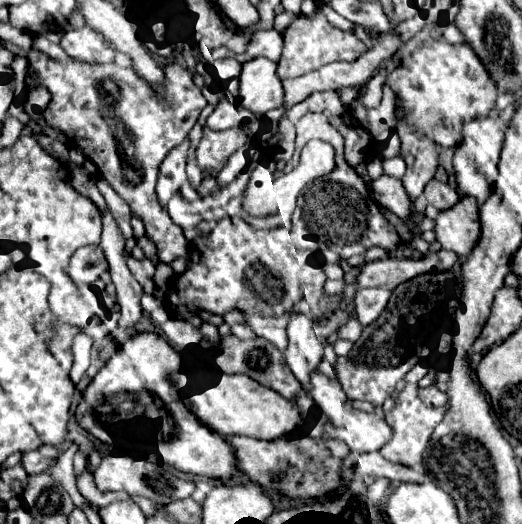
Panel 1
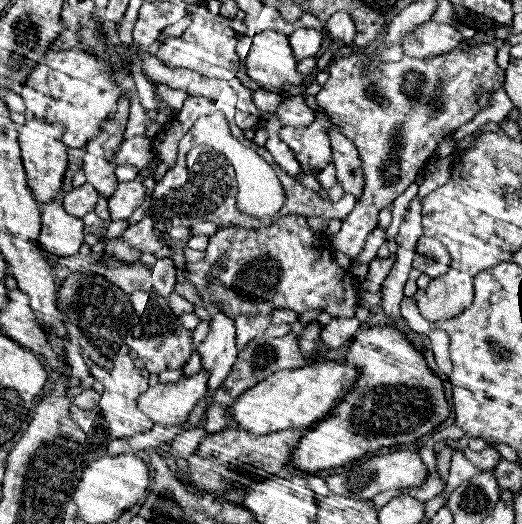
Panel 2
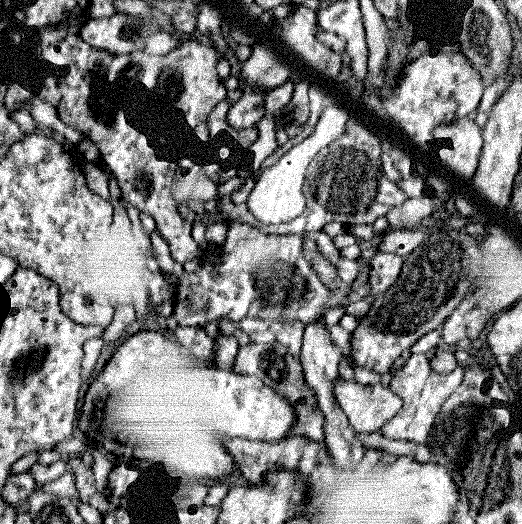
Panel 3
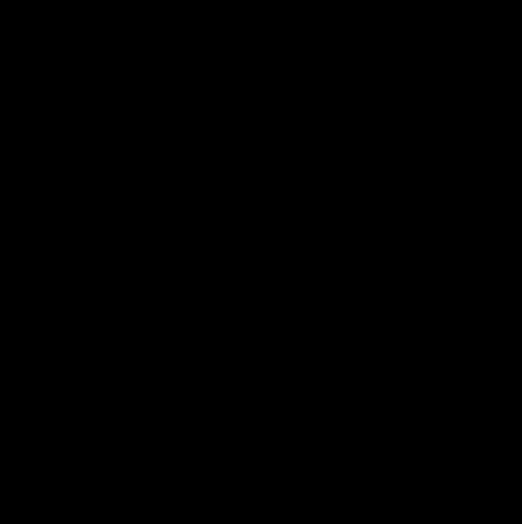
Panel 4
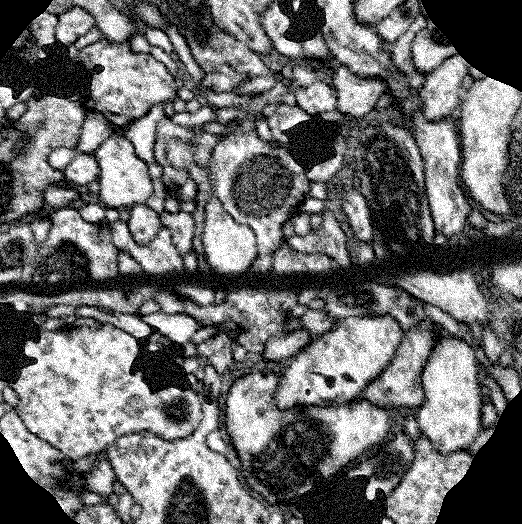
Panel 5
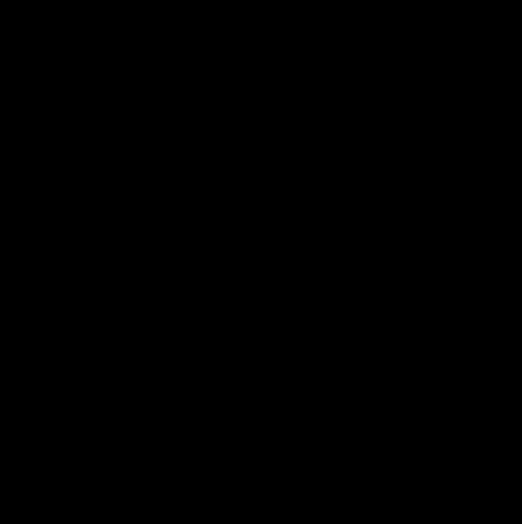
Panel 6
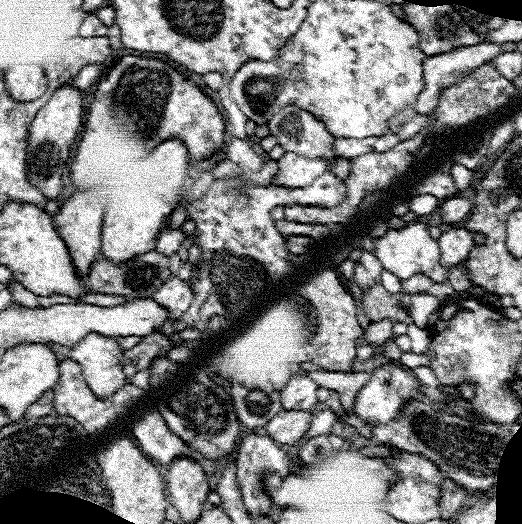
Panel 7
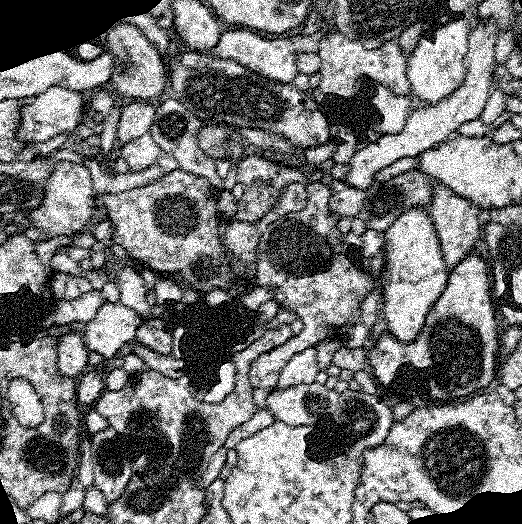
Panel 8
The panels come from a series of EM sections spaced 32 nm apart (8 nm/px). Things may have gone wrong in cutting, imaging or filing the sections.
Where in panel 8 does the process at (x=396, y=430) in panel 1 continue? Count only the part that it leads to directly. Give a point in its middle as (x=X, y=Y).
(x=344, y=62)

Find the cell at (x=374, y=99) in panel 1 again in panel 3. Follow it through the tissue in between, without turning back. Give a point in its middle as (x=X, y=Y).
(x=343, y=18)

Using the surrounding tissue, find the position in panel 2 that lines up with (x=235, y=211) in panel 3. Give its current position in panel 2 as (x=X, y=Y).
(x=298, y=203)

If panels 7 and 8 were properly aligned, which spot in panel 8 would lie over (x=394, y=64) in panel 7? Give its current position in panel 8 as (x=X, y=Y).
(x=256, y=508)

